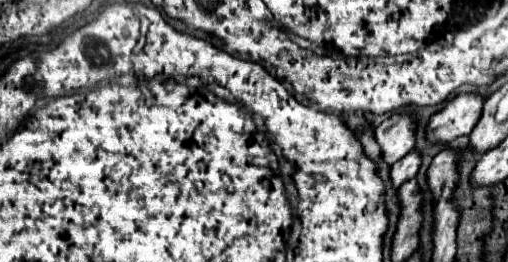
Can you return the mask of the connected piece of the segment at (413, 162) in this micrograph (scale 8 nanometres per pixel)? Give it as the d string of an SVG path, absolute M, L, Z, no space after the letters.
M413 150L405 158L401 158L399 162L395 162L393 168L391 168L393 186L399 188L405 180L415 178L415 174L419 172L419 166L421 166L421 152L419 150Z

